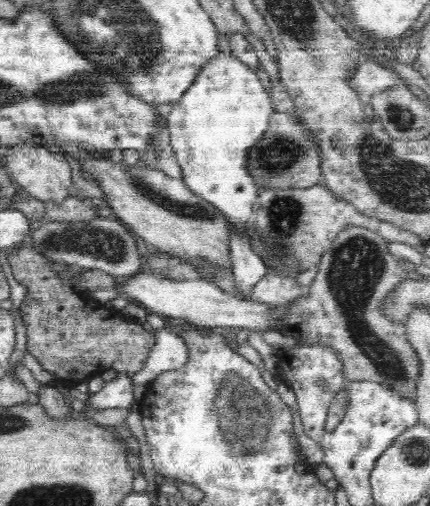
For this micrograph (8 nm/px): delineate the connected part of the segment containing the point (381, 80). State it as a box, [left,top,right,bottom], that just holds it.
[350,59,405,100]

